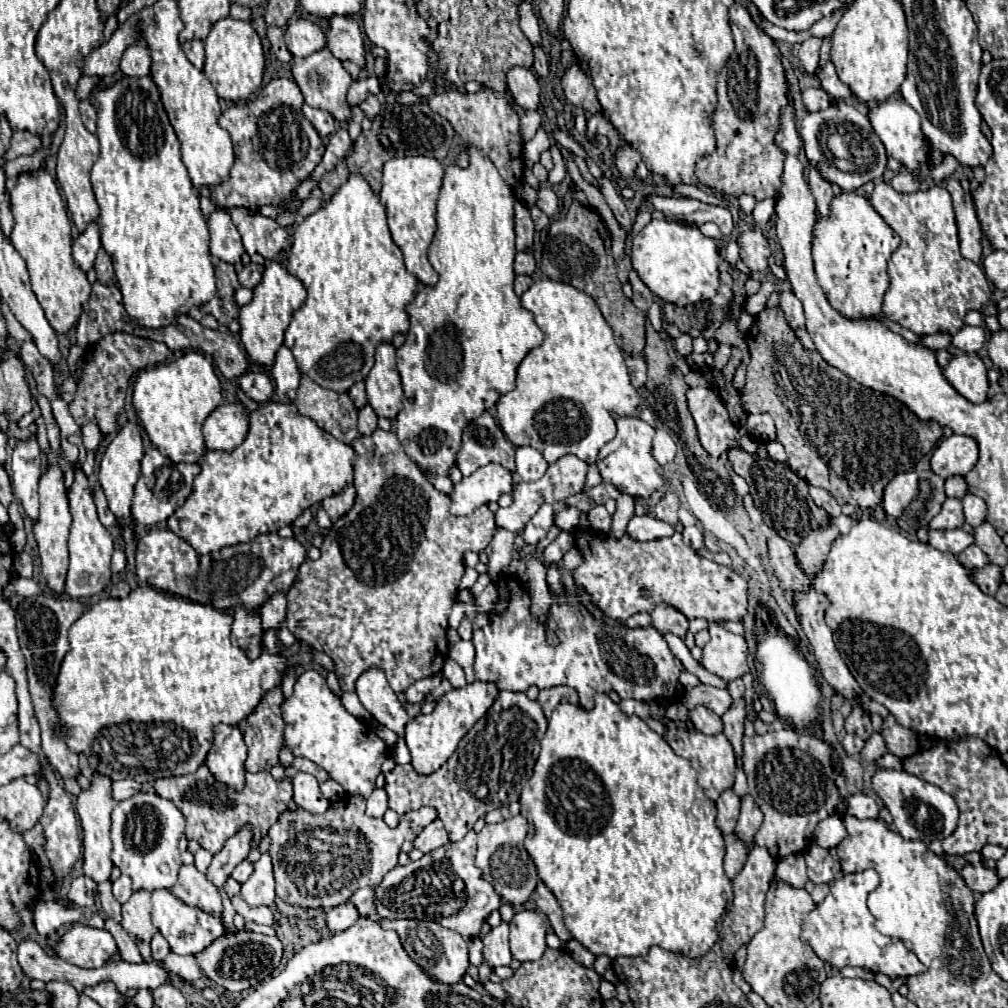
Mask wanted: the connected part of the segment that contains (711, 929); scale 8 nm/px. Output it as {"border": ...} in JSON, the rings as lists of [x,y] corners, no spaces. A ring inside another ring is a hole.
{"border":[[[606,694],[596,696],[596,706],[586,712],[580,706],[558,704],[548,720],[548,730],[542,740],[542,750],[534,766],[534,774],[520,794],[520,812],[532,824],[526,836],[526,850],[538,868],[540,880],[552,890],[558,904],[564,910],[564,924],[570,934],[592,954],[606,954],[610,958],[618,956],[646,956],[652,946],[660,946],[668,952],[682,952],[686,958],[702,958],[718,940],[720,920],[726,912],[728,902],[734,900],[732,880],[724,874],[724,836],[716,826],[716,804],[704,796],[696,782],[696,772],[688,760],[674,754],[668,742],[652,732],[646,722],[638,716],[626,716],[618,704],[614,704]]]}

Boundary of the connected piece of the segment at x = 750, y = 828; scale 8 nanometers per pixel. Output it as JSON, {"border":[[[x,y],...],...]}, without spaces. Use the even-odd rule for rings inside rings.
{"border":[[[746,794],[742,798],[742,812],[740,812],[740,818],[738,818],[738,824],[736,824],[736,834],[746,840],[752,848],[752,842],[754,842],[754,834],[758,832],[762,824],[762,810],[754,804],[754,798],[750,794]]]}

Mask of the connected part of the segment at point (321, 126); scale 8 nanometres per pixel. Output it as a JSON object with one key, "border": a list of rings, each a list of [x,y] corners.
{"border":[[[304,104],[302,110],[304,110],[304,116],[312,122],[312,126],[318,130],[318,134],[322,138],[330,136],[336,130],[336,120],[334,120],[334,116],[330,116],[330,112],[320,110],[320,108],[312,108],[308,104]]]}

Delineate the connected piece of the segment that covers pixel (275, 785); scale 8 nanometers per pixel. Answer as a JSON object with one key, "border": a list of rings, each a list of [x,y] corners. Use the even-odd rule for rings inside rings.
{"border":[[[200,766],[198,772],[188,776],[172,776],[162,778],[154,782],[156,792],[174,802],[174,806],[184,814],[186,818],[186,838],[196,840],[204,850],[210,854],[216,854],[222,850],[224,842],[244,824],[252,824],[254,828],[254,842],[252,848],[258,846],[264,832],[268,832],[270,824],[278,820],[278,816],[288,810],[288,802],[292,800],[292,780],[274,780],[270,772],[256,772],[246,774],[246,786],[242,792],[224,792],[224,786],[220,786],[210,770],[206,766]]]}

